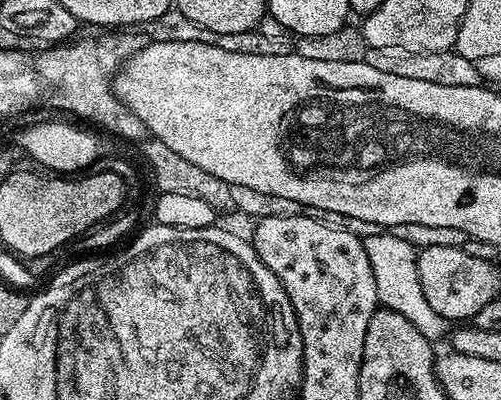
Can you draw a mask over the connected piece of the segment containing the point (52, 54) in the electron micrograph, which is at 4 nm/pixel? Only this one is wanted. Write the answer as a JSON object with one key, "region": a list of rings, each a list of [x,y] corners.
{"region":[[[145,22],[142,26],[127,27],[121,29],[99,29],[96,30],[93,37],[81,37],[52,44],[51,46],[42,48],[43,51],[35,57],[34,65],[37,75],[37,90],[32,99],[33,108],[40,108],[43,105],[55,111],[69,113],[81,119],[91,121],[97,126],[127,140],[143,143],[150,138],[150,131],[146,127],[143,119],[139,119],[134,112],[131,112],[127,106],[118,99],[116,90],[113,86],[113,80],[116,78],[118,70],[124,65],[129,57],[133,57],[143,47],[149,45],[152,36],[155,33],[151,29],[151,24]]]}

